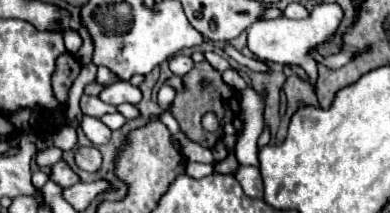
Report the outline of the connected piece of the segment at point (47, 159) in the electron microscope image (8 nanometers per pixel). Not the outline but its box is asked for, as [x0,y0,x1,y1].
[38,147,62,165]

